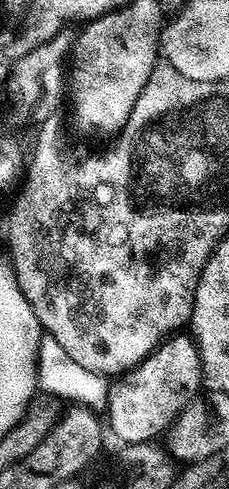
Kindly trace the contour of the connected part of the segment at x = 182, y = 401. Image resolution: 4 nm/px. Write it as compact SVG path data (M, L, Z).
M188 333L173 334L138 366L111 380L106 408L106 423L111 434L113 431L121 444L147 443L155 440L155 435L163 436L185 407L201 394L203 377L195 339Z

